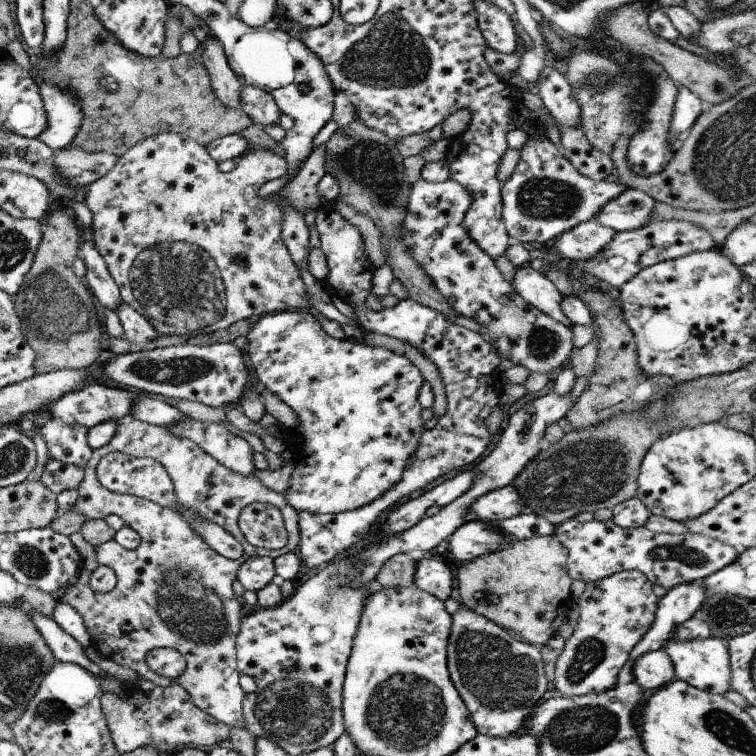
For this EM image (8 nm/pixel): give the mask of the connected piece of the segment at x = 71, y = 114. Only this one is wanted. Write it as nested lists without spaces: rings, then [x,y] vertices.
[[[48,80],[42,81],[39,89],[48,122],[38,139],[53,151],[68,147],[82,126],[81,102],[70,89],[59,89]]]

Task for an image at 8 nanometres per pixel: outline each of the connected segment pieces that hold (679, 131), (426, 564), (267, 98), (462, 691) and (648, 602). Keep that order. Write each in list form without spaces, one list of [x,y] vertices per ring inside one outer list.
[[[685,86],[679,87],[674,105],[669,137],[672,141],[681,141],[702,113],[702,99]]]
[[[419,555],[414,582],[420,590],[444,602],[452,592],[452,574],[440,556]]]
[[[238,77],[243,84],[241,92],[240,109],[244,111],[254,123],[268,126],[268,124],[278,124],[281,110],[278,108],[273,96],[259,88],[246,85],[242,77]]]
[[[464,606],[451,617],[453,625],[447,646],[448,670],[477,731],[480,735],[503,739],[521,733],[540,698],[548,690],[549,680],[541,649]]]
[[[639,570],[622,571],[608,575],[600,581],[586,582],[586,588],[576,601],[579,606],[577,627],[563,644],[555,664],[554,686],[564,697],[605,692],[615,686],[621,666],[626,664],[630,651],[649,631],[653,623],[659,598],[652,591],[652,583]]]

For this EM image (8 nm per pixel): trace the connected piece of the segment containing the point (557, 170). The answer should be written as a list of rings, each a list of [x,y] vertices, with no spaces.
[[[530,135],[520,154],[520,162],[501,188],[502,218],[511,241],[558,239],[581,222],[597,217],[608,202],[630,190],[616,176],[603,181],[584,176],[545,135]]]

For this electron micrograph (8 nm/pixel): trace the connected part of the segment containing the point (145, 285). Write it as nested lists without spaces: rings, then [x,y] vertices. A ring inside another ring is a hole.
[[[160,133],[156,136],[145,138],[142,142],[137,142],[130,150],[120,155],[116,164],[102,178],[84,187],[83,195],[80,199],[92,212],[93,243],[105,260],[114,282],[119,286],[123,302],[143,314],[143,316],[146,316],[159,335],[193,337],[194,335],[205,335],[220,329],[227,329],[231,324],[244,319],[256,320],[268,313],[300,311],[310,307],[306,284],[302,281],[300,270],[292,260],[281,235],[283,210],[285,209],[281,203],[281,198],[289,201],[289,204],[302,216],[311,209],[316,209],[317,212],[320,206],[326,206],[323,202],[323,196],[318,190],[320,179],[327,174],[326,161],[327,144],[322,143],[312,150],[293,179],[290,179],[276,194],[268,196],[268,198],[260,198],[260,188],[266,182],[280,178],[287,170],[286,159],[282,152],[250,148],[246,154],[235,160],[238,166],[234,170],[224,173],[218,169],[218,163],[208,154],[207,147],[198,144],[192,137],[182,138],[176,133]]]

